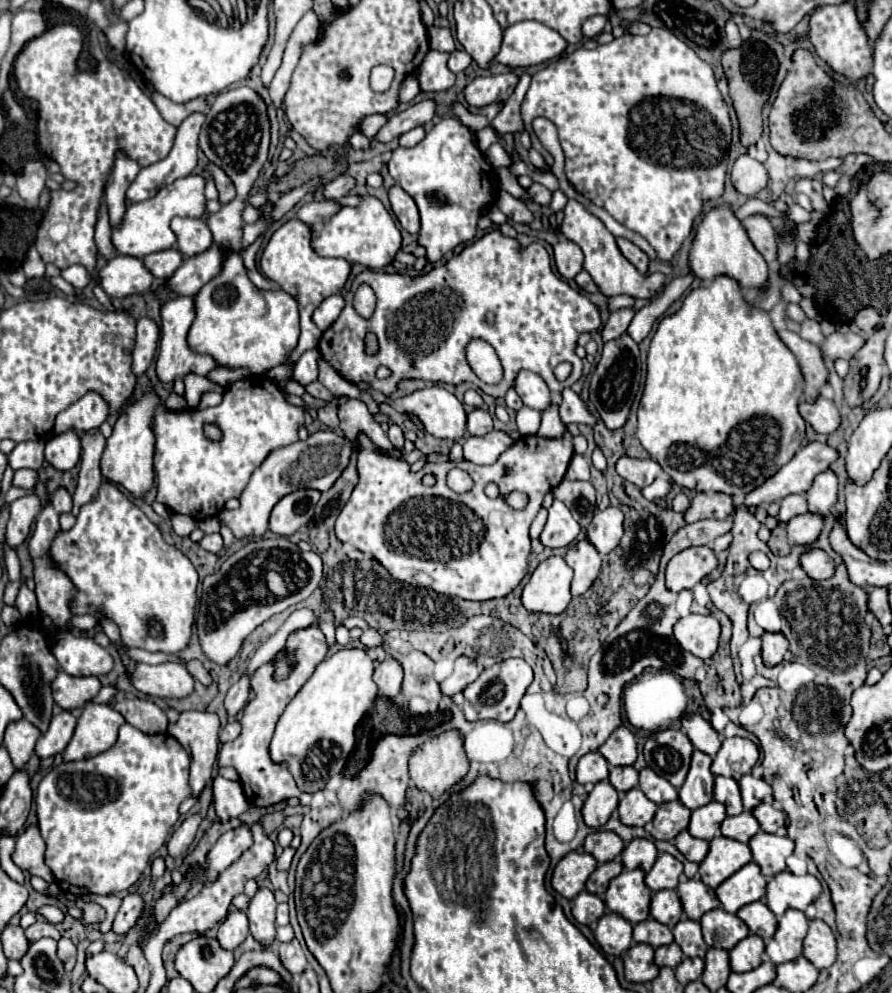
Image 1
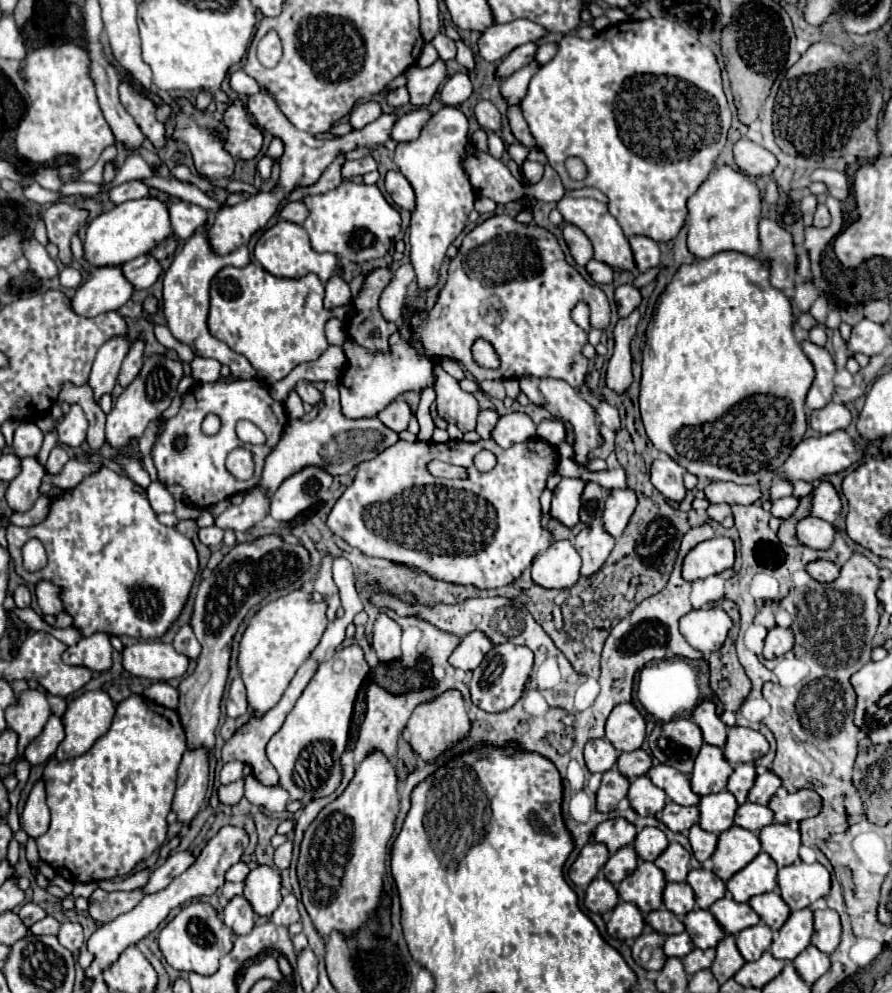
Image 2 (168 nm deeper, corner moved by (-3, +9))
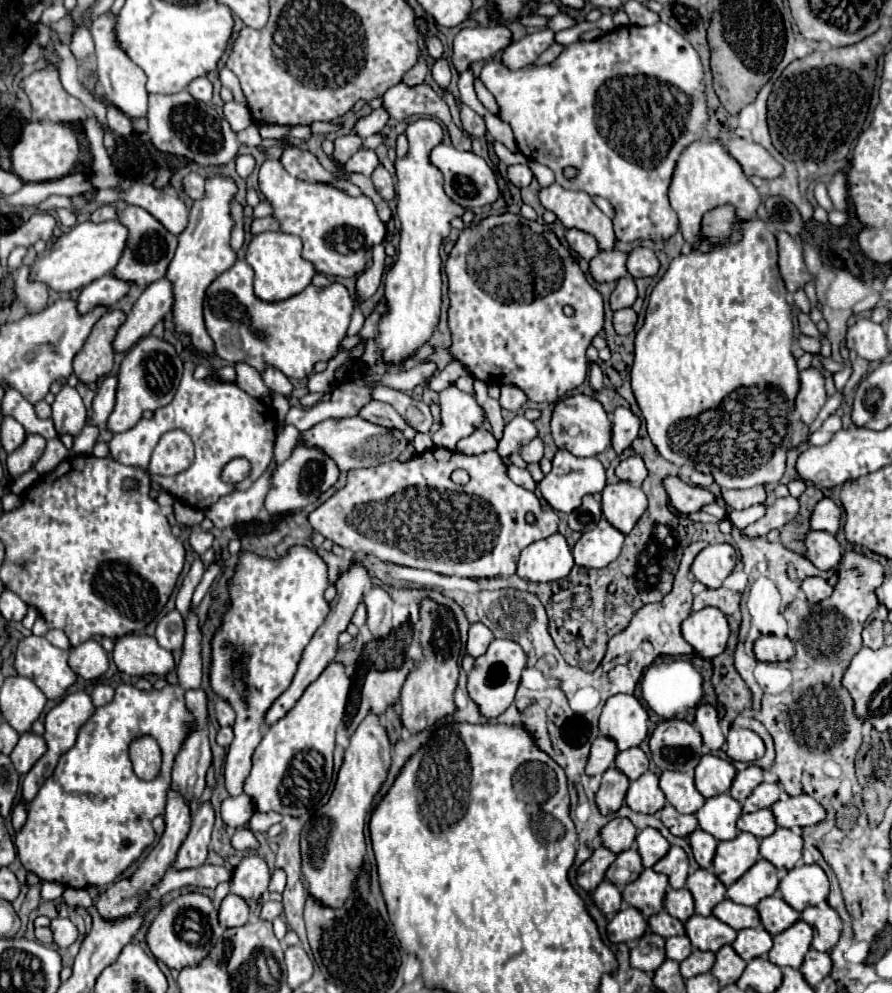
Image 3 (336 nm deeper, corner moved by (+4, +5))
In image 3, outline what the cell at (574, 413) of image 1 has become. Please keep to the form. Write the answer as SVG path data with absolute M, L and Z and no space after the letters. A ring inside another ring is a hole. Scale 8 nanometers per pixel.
M616 408L612 412L612 448L622 454L638 435L640 420L630 408Z

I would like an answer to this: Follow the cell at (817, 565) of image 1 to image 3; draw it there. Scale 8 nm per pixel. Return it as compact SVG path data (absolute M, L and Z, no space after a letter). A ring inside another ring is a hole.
M816 576L806 578L802 582L802 590L804 590L808 602L820 602L820 600L824 600L824 598L828 598L832 594L832 586L828 584L828 580L816 578Z

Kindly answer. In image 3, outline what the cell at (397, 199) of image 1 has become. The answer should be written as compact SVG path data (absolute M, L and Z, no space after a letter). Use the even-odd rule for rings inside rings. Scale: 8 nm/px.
M378 166L372 174L372 182L378 190L378 194L388 202L396 196L396 188L394 188L394 182L392 182L392 176L388 174L388 170L384 166Z

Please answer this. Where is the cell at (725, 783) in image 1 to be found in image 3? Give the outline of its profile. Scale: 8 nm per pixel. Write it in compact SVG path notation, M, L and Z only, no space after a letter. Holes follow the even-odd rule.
M748 766L746 770L738 772L732 786L730 786L730 796L738 802L744 802L748 798L748 794L762 782L762 770L758 766Z

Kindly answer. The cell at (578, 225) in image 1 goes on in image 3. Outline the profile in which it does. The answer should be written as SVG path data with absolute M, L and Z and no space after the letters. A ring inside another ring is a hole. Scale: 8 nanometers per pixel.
M558 184L540 190L540 202L546 210L554 212L566 228L578 228L596 238L600 250L614 250L616 236L612 220L596 208L586 192L570 192Z

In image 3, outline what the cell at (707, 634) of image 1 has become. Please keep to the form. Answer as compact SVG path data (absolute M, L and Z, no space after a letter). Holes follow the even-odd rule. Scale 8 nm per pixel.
M702 608L682 622L682 636L702 658L714 658L726 648L728 620L718 608Z

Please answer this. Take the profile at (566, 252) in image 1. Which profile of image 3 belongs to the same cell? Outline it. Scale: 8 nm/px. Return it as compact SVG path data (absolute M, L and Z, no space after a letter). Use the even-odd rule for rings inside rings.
M568 230L566 232L566 240L570 244L570 248L584 260L592 260L600 250L598 244L594 240L594 236L582 232L582 230Z

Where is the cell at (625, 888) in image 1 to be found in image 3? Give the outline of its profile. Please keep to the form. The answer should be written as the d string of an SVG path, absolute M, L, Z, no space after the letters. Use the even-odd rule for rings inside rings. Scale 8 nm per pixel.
M652 868L642 870L642 874L622 890L622 900L632 908L640 910L644 918L660 912L664 908L662 898L668 890L666 876L654 872Z

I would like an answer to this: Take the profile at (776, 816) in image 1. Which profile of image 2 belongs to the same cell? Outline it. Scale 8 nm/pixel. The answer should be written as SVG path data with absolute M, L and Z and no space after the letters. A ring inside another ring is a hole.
M797 790L793 794L783 792L773 796L769 808L775 812L775 822L797 824L821 812L821 796L817 796L817 792L813 790Z

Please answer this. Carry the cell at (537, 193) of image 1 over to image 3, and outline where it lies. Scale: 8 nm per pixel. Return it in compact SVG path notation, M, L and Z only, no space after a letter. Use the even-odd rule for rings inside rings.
M514 164L514 166L508 168L508 178L510 178L510 182L514 186L522 188L522 186L528 186L532 182L534 174L532 174L532 170L526 164Z

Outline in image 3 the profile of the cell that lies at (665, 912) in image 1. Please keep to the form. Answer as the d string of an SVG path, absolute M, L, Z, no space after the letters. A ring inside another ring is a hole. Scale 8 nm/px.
M680 888L680 890L668 890L664 896L664 910L678 918L680 922L686 922L692 914L694 914L694 900L688 888Z

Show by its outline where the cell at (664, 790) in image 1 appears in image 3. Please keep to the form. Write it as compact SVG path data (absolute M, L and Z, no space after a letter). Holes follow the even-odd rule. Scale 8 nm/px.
M664 770L660 774L660 788L666 800L682 814L694 814L706 798L694 788L694 778L684 772Z

